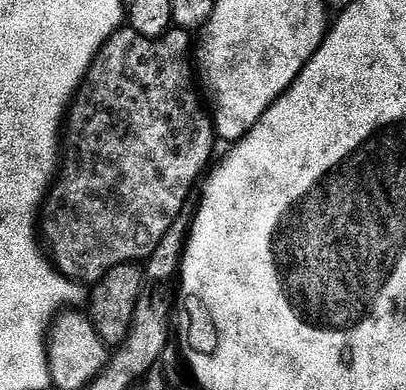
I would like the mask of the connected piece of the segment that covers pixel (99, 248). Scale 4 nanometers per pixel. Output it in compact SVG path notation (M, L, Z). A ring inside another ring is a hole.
M123 27L115 31L104 44L102 48L99 49L98 54L94 57L94 62L90 65L90 70L86 72L86 77L82 80L81 85L78 87L78 92L64 118L64 152L60 157L60 172L57 174L56 180L53 182L52 188L40 210L40 233L44 238L45 244L48 246L49 256L52 258L55 265L58 266L59 271L63 273L66 277L69 277L71 281L76 281L79 283L93 283L98 281L104 275L108 275L108 271L112 267L120 267L121 265L129 265L131 263L142 263L147 259L152 258L157 248L160 247L161 241L166 239L170 233L170 230L174 227L174 222L179 220L183 216L182 213L182 200L186 197L186 192L190 189L190 184L197 179L198 175L211 164L210 152L214 149L214 141L216 142L216 134L214 131L214 122L212 120L211 114L206 113L204 110L198 106L198 93L194 90L194 81L196 85L196 73L192 68L192 45L190 49L190 37L191 34L185 29L180 29L177 27L171 27L166 30L166 32L159 34L158 37L145 37L140 35L134 29L129 27Z

